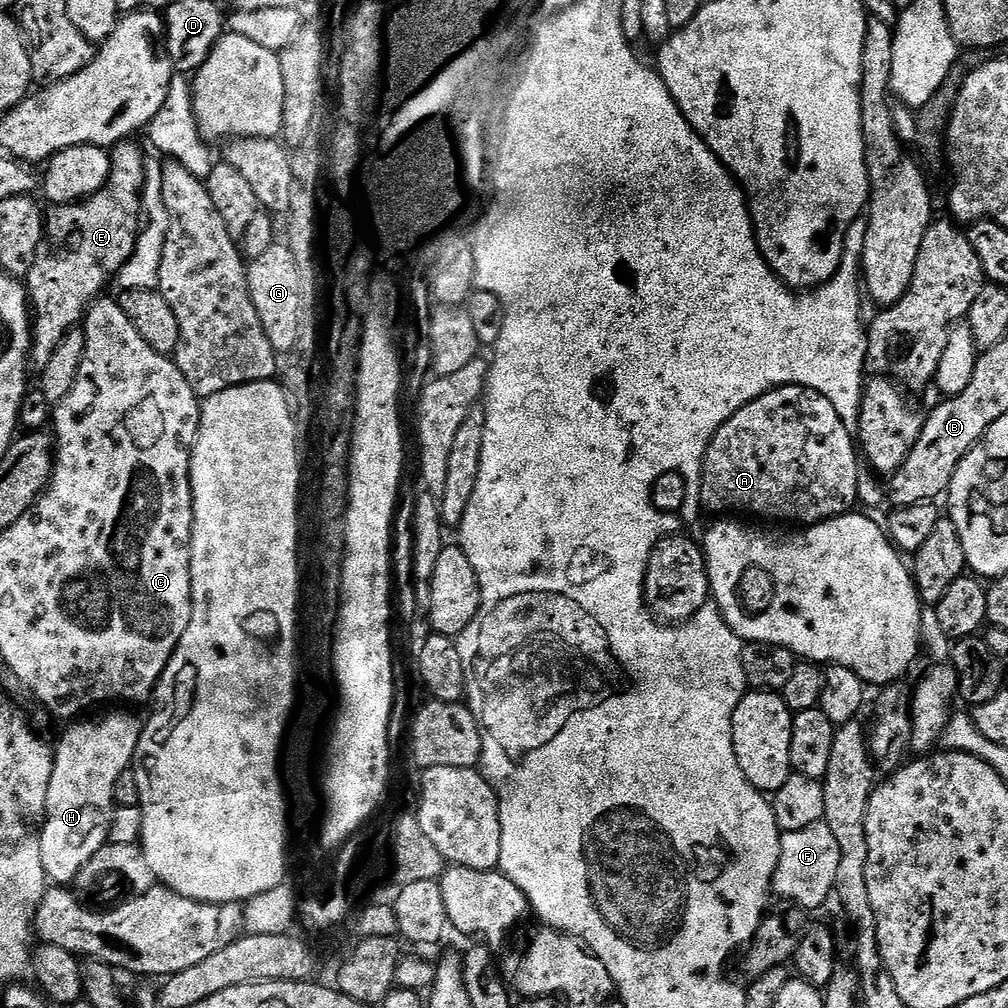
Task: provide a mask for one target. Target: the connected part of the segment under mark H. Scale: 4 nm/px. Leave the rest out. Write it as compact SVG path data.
M108 712L93 720L84 719L88 718L77 719L73 728L65 730L60 745L55 745L54 774L50 774L50 790L46 790L46 810L39 825L41 828L38 839L44 874L56 886L71 885L78 870L90 860L91 855L109 843L108 835L114 811L114 782L118 782L118 774L122 774L122 770L133 767L142 731L142 720L128 712Z

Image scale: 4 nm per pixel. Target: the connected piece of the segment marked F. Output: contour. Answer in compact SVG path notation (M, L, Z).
M826 823L806 826L806 830L784 832L780 838L780 861L776 873L772 875L770 885L777 897L792 900L805 909L813 910L833 895L838 878L838 862L840 847L834 842L834 834L830 834L830 826Z

